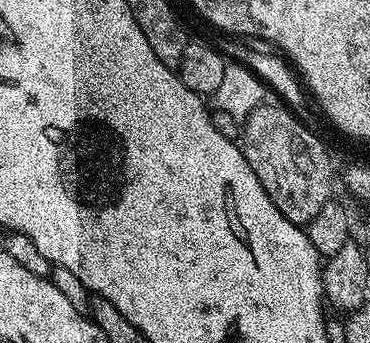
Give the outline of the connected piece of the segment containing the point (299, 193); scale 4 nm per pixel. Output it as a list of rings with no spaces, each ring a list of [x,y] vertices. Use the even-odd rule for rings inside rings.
[[[261,104],[244,117],[239,144],[247,163],[251,163],[251,171],[255,171],[259,183],[263,183],[263,191],[267,191],[271,203],[275,203],[275,207],[279,207],[279,211],[283,211],[291,223],[305,227],[334,196],[333,165],[329,162],[324,143],[295,114],[288,113],[289,109],[284,104],[277,104]]]

